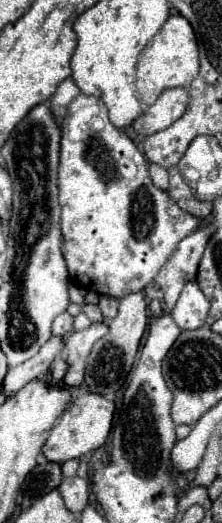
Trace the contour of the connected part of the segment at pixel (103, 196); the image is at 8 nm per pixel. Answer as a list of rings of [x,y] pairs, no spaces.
[[[78,95],[68,107],[68,115],[60,127],[60,231],[64,235],[62,255],[68,265],[70,281],[78,283],[98,295],[124,297],[144,289],[166,263],[178,243],[198,227],[198,219],[182,211],[164,191],[152,185],[148,165],[138,147],[126,133],[118,131],[110,119],[108,109],[98,97]]]

